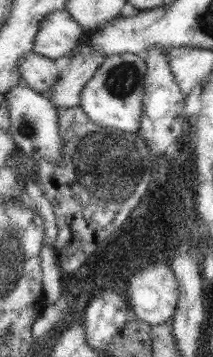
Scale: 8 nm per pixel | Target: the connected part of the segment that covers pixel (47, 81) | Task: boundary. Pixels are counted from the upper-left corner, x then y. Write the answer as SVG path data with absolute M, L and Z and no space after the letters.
M33 51L21 58L18 67L23 84L48 96L50 88L58 77L58 68L53 60Z

